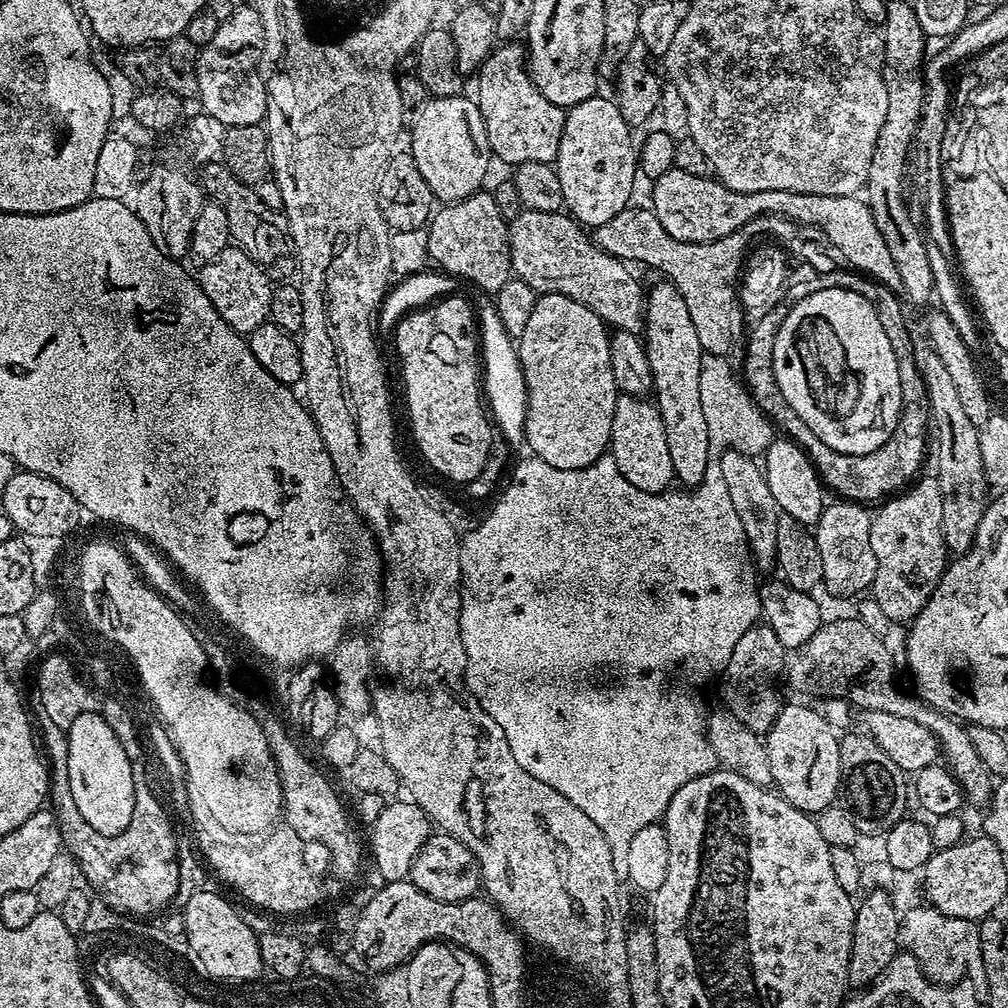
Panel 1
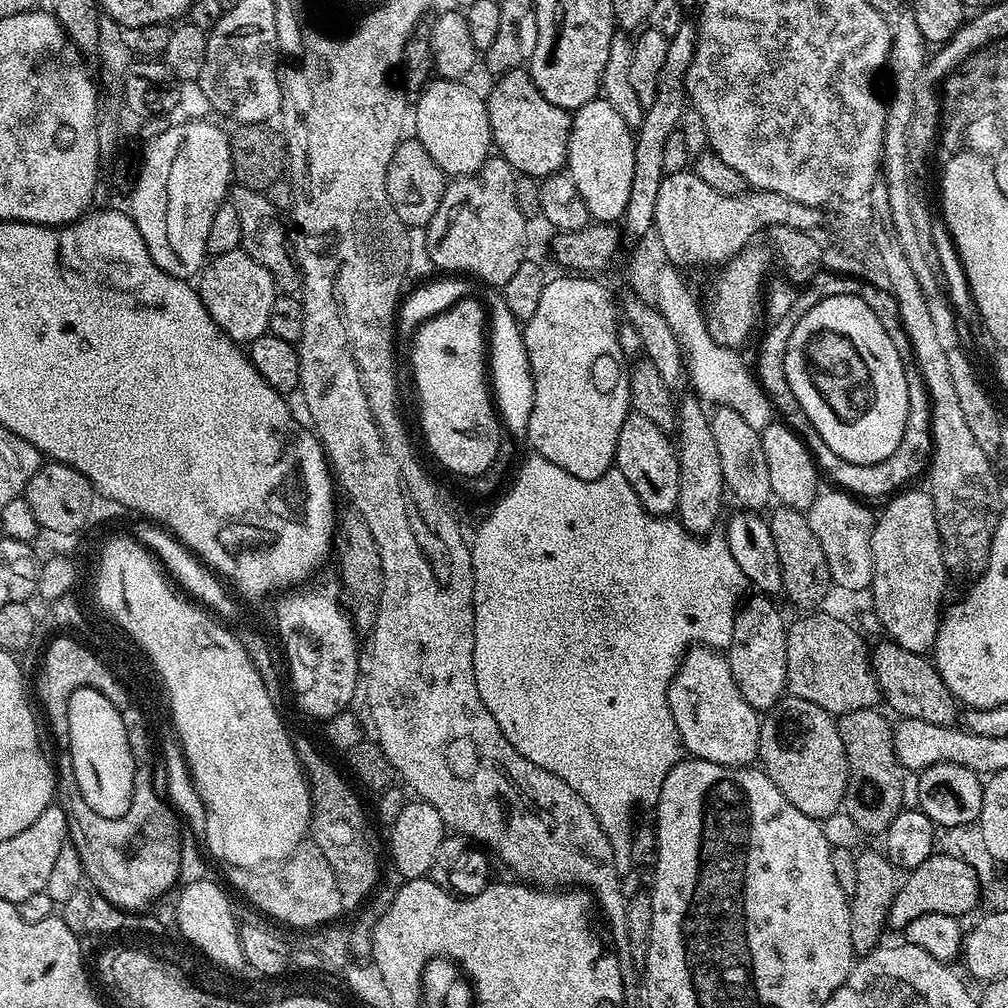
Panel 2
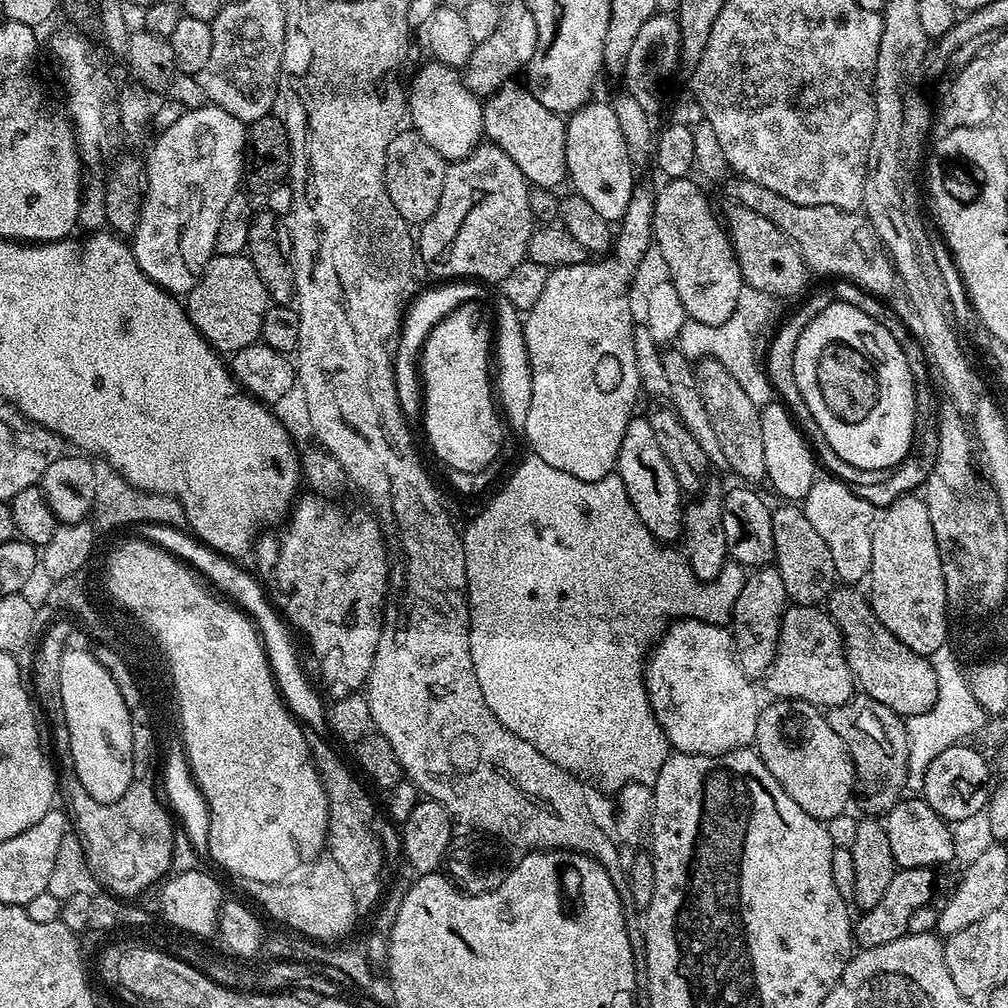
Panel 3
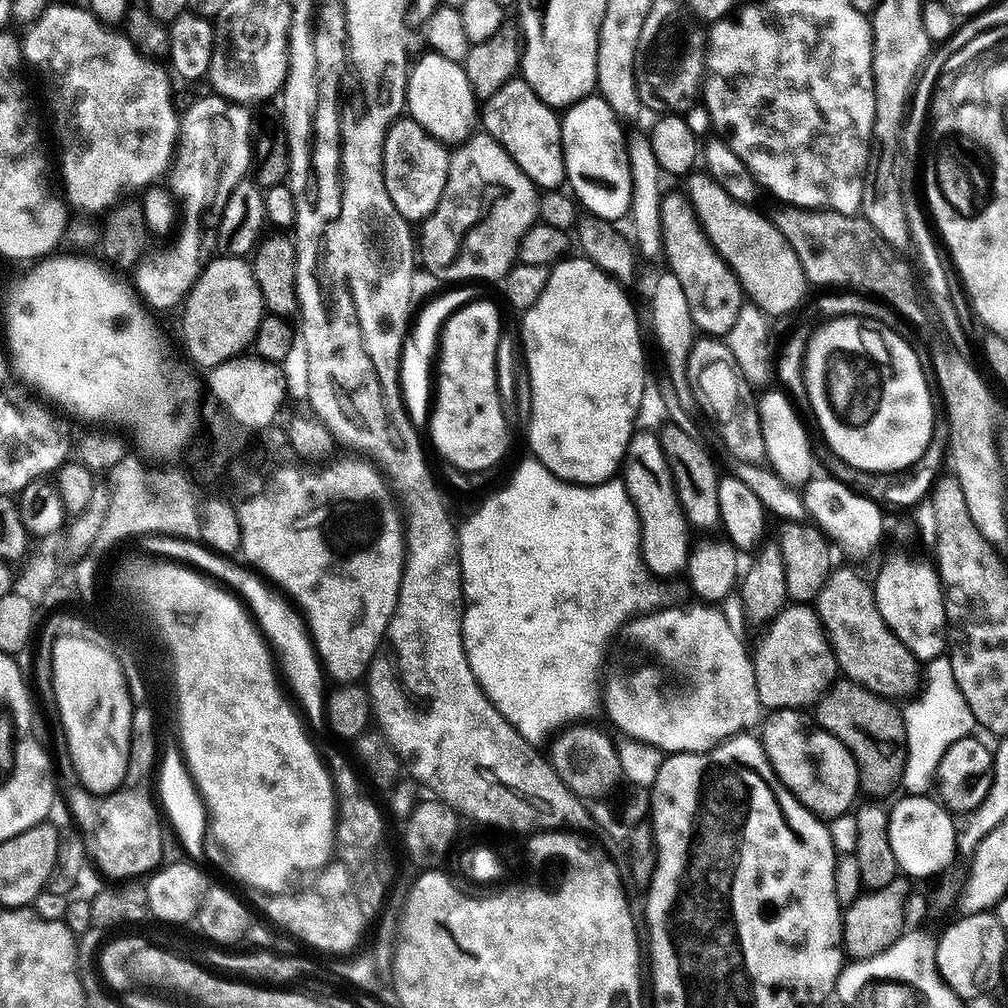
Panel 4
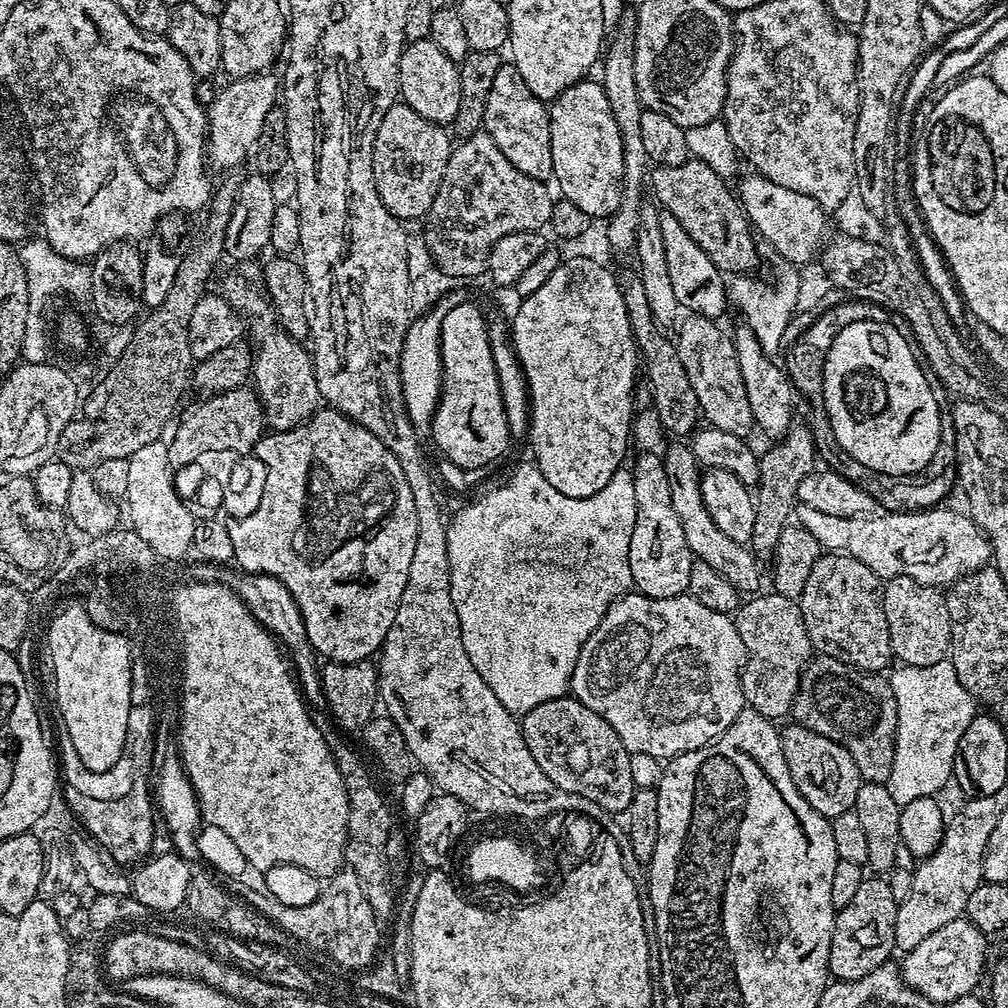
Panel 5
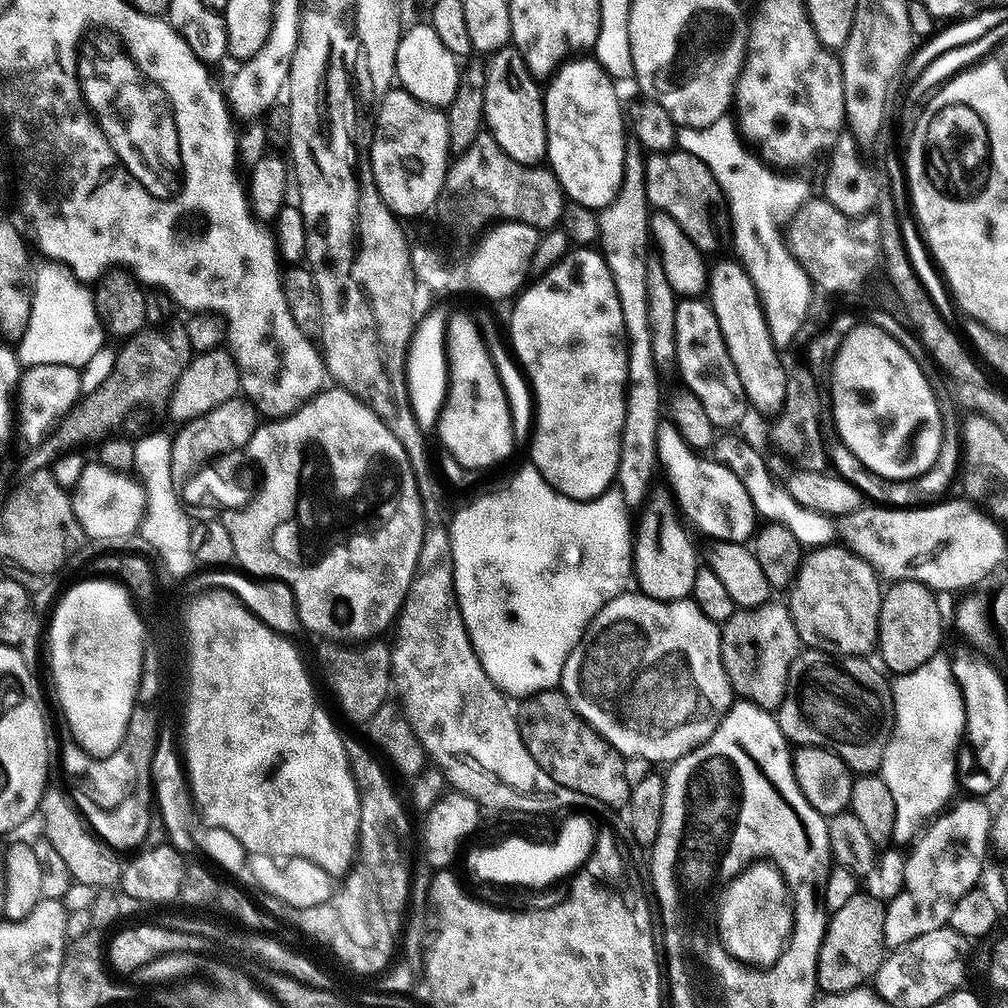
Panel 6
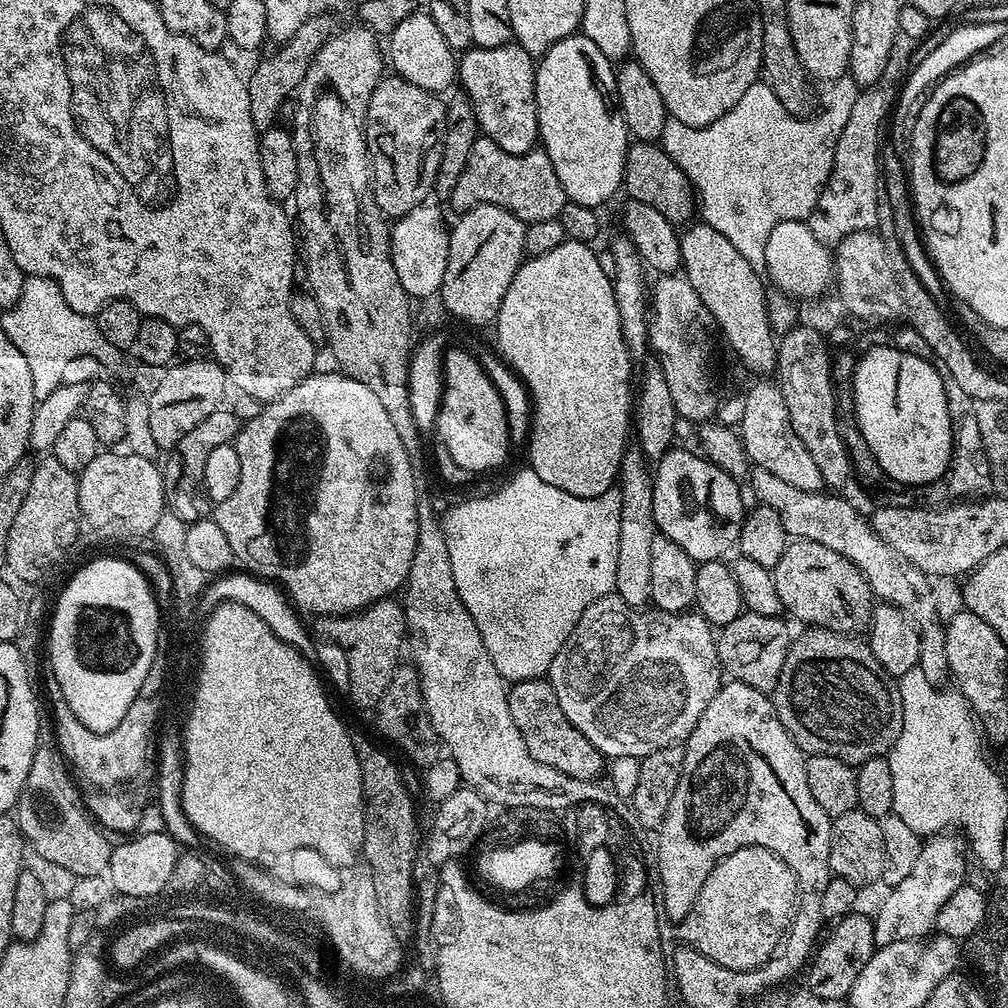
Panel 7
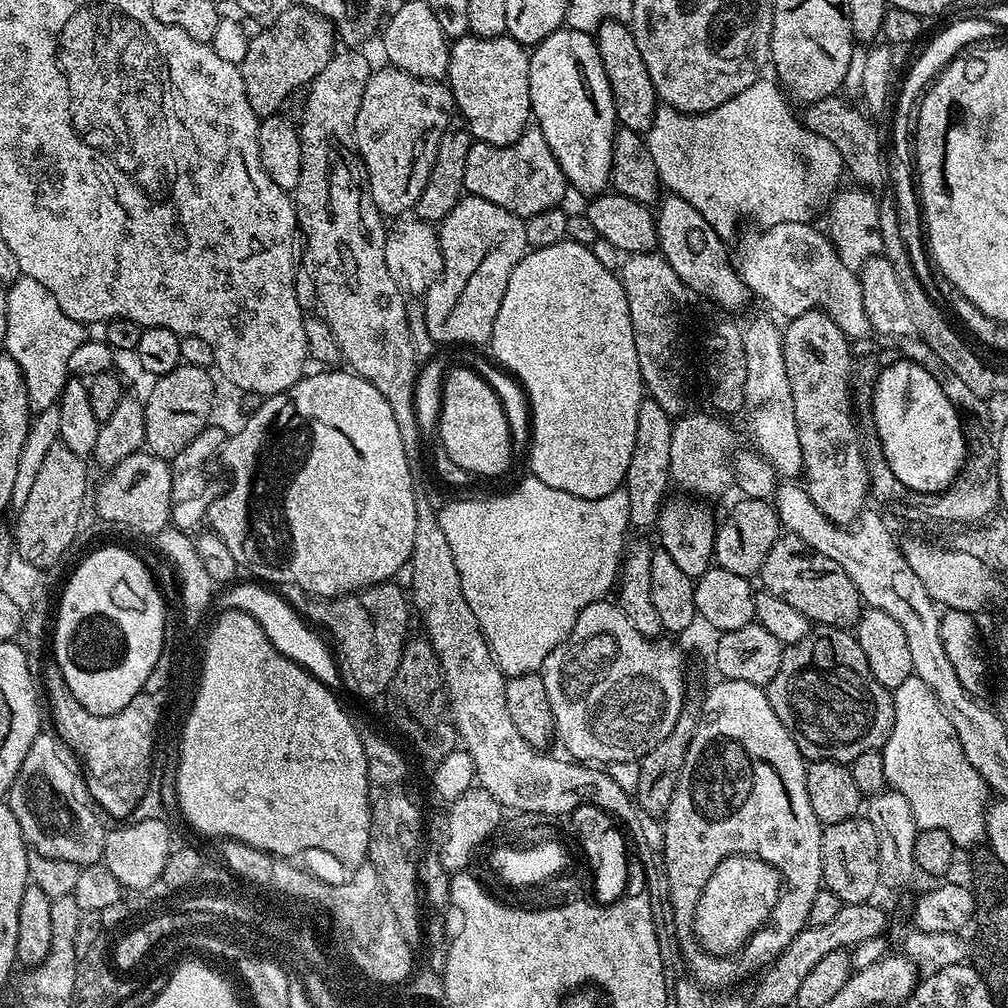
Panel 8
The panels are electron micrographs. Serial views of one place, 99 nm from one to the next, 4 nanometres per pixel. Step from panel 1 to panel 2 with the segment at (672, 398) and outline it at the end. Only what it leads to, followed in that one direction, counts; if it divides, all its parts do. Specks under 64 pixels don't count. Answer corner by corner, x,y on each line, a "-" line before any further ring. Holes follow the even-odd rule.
689,394
684,401
679,401
676,409
676,436
677,439
680,438
680,440
678,439
676,457
678,458
680,473
678,474
678,502
676,503
675,515
682,527
692,535
701,538
709,535
715,529
712,527
720,520
720,511
724,508
724,496
726,497
722,457
718,454
718,442
714,442
714,430
709,413
707,411
704,413
703,407
705,408
705,405
695,395

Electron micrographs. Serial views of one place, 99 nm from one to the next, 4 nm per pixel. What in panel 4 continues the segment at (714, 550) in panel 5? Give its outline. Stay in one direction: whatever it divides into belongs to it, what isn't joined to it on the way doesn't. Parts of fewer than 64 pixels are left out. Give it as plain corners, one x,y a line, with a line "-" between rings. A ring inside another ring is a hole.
672,423
664,424
658,435
662,454
666,454
666,462
670,466
670,474
676,487
676,497
689,525
693,529
717,527
720,524
720,511
716,485
720,483
722,476
721,473
716,473
716,464
712,461
711,454
703,448
700,440
690,438
690,434
685,434
681,427

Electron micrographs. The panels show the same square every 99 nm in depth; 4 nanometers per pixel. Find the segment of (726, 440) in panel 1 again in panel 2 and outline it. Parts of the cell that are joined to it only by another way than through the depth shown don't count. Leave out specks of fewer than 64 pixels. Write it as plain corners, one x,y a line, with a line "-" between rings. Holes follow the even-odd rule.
667,266
654,275
654,305
673,328
674,334
683,345
684,356
690,358
690,384
692,382
693,386
696,387
694,389
695,395
701,401
709,402
708,400
713,400
713,405
738,410
738,414
742,414
742,418
746,418
746,422
750,422
750,426
754,426
756,432
763,432
766,426
774,423
774,409
770,398
762,390
753,369
749,365
748,368
744,365
743,358
739,356
741,353
735,348
727,348
724,344
720,344
708,333
705,313
702,311
701,305
700,308
696,305
695,298
680,285
680,276
682,276
681,269
675,266

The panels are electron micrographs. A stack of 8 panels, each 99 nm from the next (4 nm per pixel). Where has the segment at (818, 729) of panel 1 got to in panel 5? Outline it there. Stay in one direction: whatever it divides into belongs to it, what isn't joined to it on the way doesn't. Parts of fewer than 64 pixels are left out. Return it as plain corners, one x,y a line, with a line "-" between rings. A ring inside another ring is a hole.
796,722
780,732
780,746
794,786
818,815
831,818
855,809
856,795
862,783
860,771
841,744

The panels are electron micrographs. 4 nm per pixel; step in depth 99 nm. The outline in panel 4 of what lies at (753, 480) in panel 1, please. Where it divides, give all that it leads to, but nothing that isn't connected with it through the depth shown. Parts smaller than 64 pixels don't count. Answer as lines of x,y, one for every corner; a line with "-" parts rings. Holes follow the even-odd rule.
707,334
696,338
689,351
688,374
694,378
696,400
699,407
716,423
716,428
720,431
720,440
724,443
725,450
733,456
733,461
744,461
750,464
763,461
765,455
762,442
762,422
756,409
758,396
753,385
749,384
744,375
740,373
738,362
732,351
728,349
727,343
723,339

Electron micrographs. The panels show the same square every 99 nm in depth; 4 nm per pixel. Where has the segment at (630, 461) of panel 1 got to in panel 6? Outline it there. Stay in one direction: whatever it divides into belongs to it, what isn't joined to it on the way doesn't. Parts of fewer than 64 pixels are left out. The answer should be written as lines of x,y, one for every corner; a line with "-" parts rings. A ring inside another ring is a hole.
659,488
649,492
638,512
640,520
638,516
634,524
634,543
631,545
634,580
636,584
640,583
638,588
643,595
655,600
687,600
691,597
698,567
696,548
684,529
685,521
674,496
672,501
671,494

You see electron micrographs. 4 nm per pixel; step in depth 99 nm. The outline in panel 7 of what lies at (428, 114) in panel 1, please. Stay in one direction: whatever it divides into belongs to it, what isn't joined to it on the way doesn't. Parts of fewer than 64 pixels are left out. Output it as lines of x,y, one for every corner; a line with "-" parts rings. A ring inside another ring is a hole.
417,10
412,16
399,22
392,34
387,37
386,42
388,42
386,56
390,61
391,71
406,82
437,94
447,93
457,83
457,53
453,52
450,46
446,46
446,38
442,38
438,26
434,26
434,18
430,18
427,11

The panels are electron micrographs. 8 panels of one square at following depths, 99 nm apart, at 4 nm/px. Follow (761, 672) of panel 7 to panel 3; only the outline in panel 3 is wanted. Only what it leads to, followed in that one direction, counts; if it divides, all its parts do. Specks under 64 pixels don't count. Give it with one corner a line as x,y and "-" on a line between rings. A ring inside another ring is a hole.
797,604
784,609
776,657
762,684
773,692
776,700
801,700
821,710
842,706
857,695
856,679
844,657
844,639
823,607

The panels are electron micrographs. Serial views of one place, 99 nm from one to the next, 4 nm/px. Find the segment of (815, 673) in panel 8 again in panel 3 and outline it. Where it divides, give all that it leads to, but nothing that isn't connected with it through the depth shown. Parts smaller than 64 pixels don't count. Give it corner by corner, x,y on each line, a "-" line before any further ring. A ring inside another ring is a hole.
857,694
851,700
847,700
842,706
834,706
827,709
826,715
830,726
842,738
846,750
850,754
852,764
856,768
855,791
858,800
864,803
864,808
869,817
880,818
889,813
893,807
905,795
904,787
908,784
910,773
908,771
908,725
905,717
899,716
890,706
882,706
874,698
863,694

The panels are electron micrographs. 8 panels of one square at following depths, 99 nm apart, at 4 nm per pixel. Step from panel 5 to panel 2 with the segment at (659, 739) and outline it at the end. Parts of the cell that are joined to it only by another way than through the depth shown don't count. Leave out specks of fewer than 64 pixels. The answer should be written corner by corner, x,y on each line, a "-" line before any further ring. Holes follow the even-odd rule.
693,646
680,662
676,677
668,687
668,705
680,735
680,743
688,748
697,760
714,762
731,768
747,768
757,763
760,755
761,713
757,712
742,698
734,682
734,674
728,665
728,657
723,651
707,646

